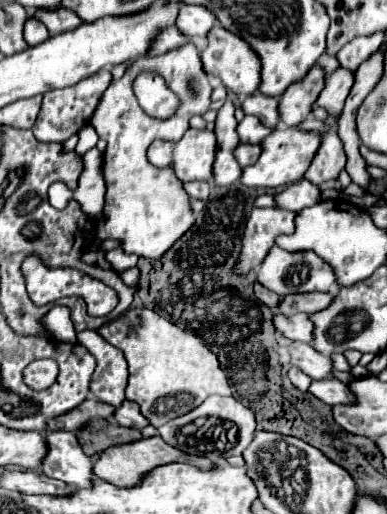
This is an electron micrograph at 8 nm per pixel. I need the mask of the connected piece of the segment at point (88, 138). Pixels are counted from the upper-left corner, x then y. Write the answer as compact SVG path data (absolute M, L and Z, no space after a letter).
M87 124L81 132L78 133L78 143L75 147L75 152L81 157L90 149L96 147L99 140L97 132L93 130L91 124Z

